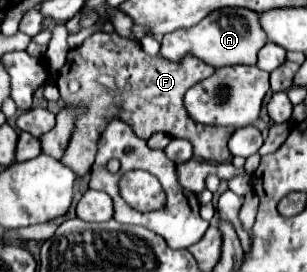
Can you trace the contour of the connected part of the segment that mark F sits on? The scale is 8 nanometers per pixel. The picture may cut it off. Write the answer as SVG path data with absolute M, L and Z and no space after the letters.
M94 32L90 38L84 40L82 46L72 48L68 52L68 62L60 70L58 82L56 82L58 88L60 88L62 100L68 106L78 106L78 102L82 102L86 106L86 114L82 114L82 118L78 118L78 122L74 122L74 134L70 136L70 146L66 148L66 154L62 156L62 164L70 166L78 180L84 174L88 174L92 170L92 164L94 164L98 136L102 134L102 128L106 128L106 124L114 118L130 124L138 138L148 140L156 132L162 132L162 134L168 134L168 136L174 136L174 138L186 138L186 140L192 142L194 156L198 160L228 162L230 160L228 138L236 128L232 128L232 126L202 126L202 124L194 122L184 108L186 90L192 88L196 82L212 76L212 74L214 74L214 68L206 62L200 62L194 56L184 56L180 62L168 62L162 56L148 56L142 48L138 50L138 46L132 40L126 40L126 38L118 36L116 32L112 32L112 34Z

